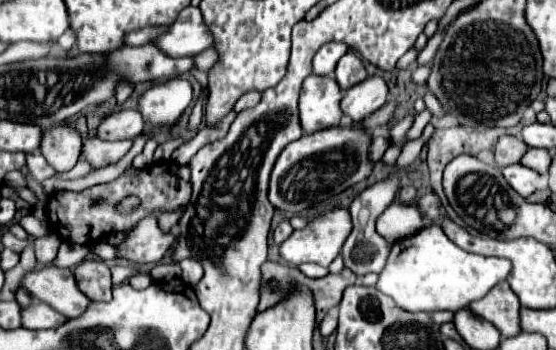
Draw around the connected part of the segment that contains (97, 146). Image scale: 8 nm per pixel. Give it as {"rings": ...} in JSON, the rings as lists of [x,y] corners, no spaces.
{"rings":[[[87,138],[83,154],[85,154],[85,160],[89,160],[93,166],[101,168],[101,166],[119,162],[131,150],[131,146],[133,146],[131,140],[109,142],[109,140],[99,140],[99,138],[93,138],[93,140]]]}

